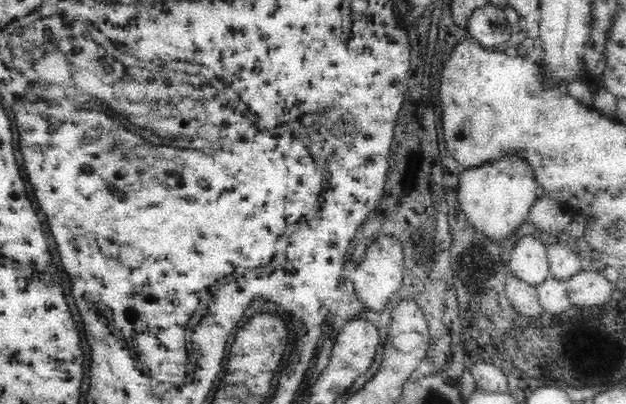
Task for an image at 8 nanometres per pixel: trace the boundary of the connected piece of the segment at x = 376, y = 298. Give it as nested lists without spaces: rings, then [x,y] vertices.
[[[382,236],[365,250],[364,258],[358,266],[358,274],[354,278],[354,286],[358,298],[368,306],[366,308],[378,314],[382,310],[388,310],[386,304],[402,288],[402,270],[404,270],[404,254],[396,238]]]

